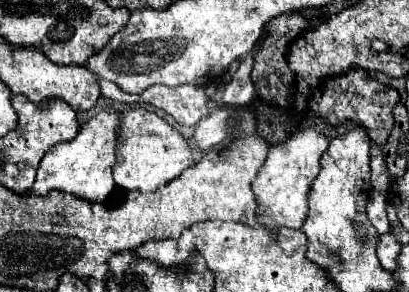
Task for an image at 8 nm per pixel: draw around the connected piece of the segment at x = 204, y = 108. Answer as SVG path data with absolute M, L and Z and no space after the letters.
M96 78L100 82L102 94L118 104L136 104L146 102L164 112L168 112L180 126L194 126L202 118L210 114L208 96L204 86L178 86L178 88L164 88L164 86L150 86L144 94L124 94L112 82Z

